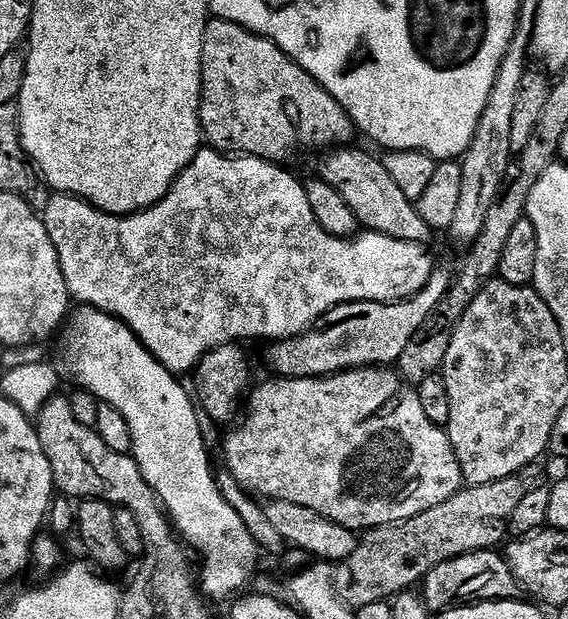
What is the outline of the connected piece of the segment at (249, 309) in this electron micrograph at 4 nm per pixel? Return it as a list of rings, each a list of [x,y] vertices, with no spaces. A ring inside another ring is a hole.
[[[200,149],[193,161],[184,168],[171,185],[171,191],[149,210],[141,210],[138,214],[106,214],[96,210],[89,202],[70,194],[56,193],[55,198],[47,202],[47,207],[41,210],[43,224],[57,250],[61,272],[65,278],[67,291],[71,293],[76,303],[86,304],[93,308],[112,314],[119,318],[139,338],[139,343],[153,355],[160,365],[173,375],[190,375],[198,366],[199,361],[210,350],[235,344],[238,338],[295,338],[304,330],[311,329],[324,314],[331,311],[341,302],[402,302],[403,299],[416,294],[429,280],[433,269],[431,258],[427,255],[428,247],[418,242],[406,242],[390,238],[384,234],[370,232],[360,233],[350,240],[335,238],[315,222],[313,208],[309,208],[309,200],[303,191],[304,183],[298,182],[282,165],[267,162],[264,158],[250,156],[224,156],[217,150]]]

